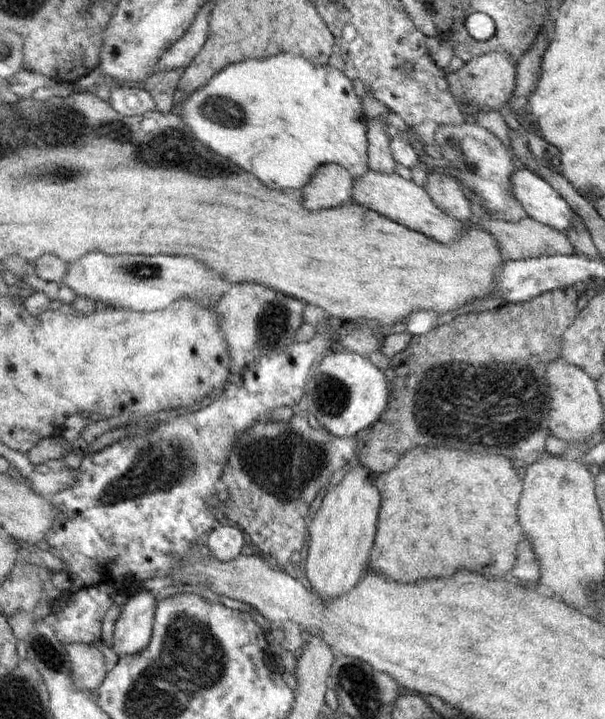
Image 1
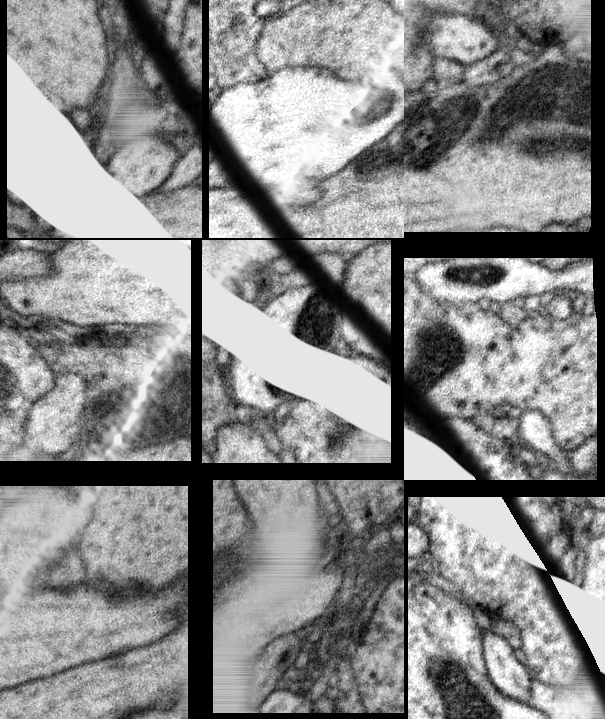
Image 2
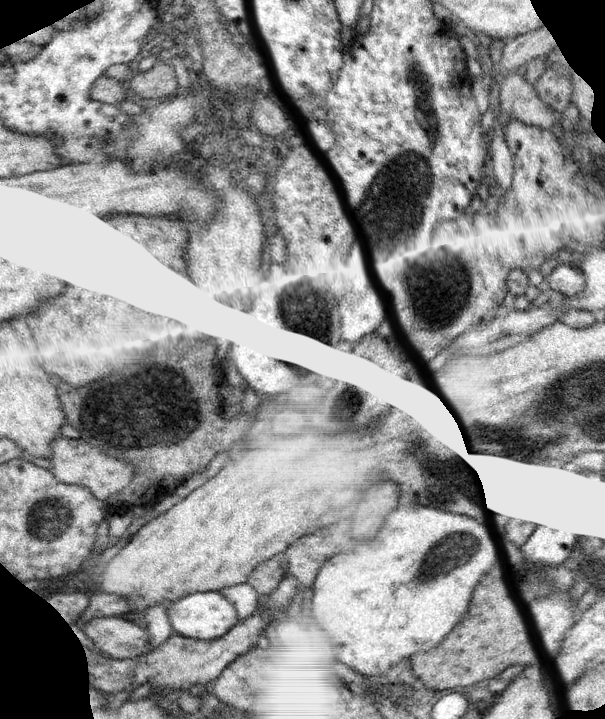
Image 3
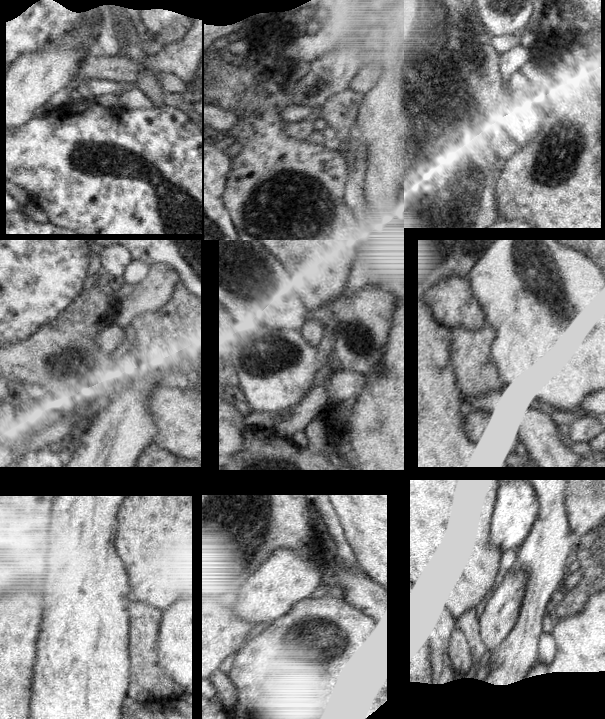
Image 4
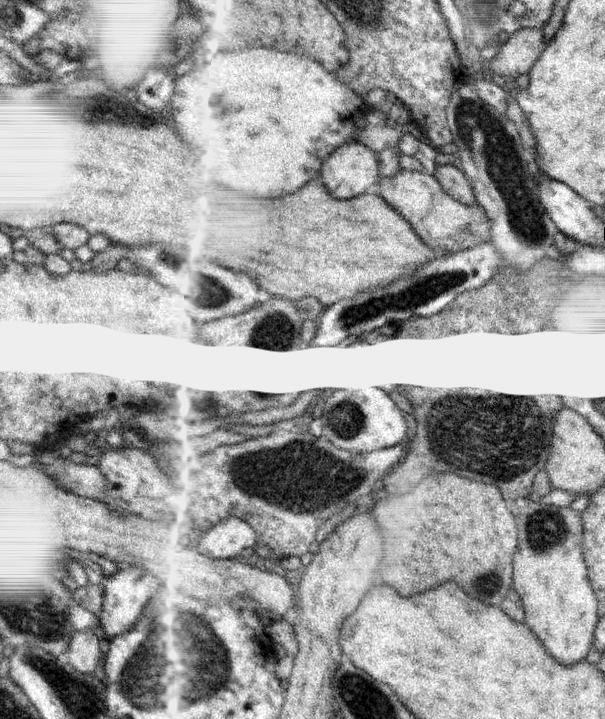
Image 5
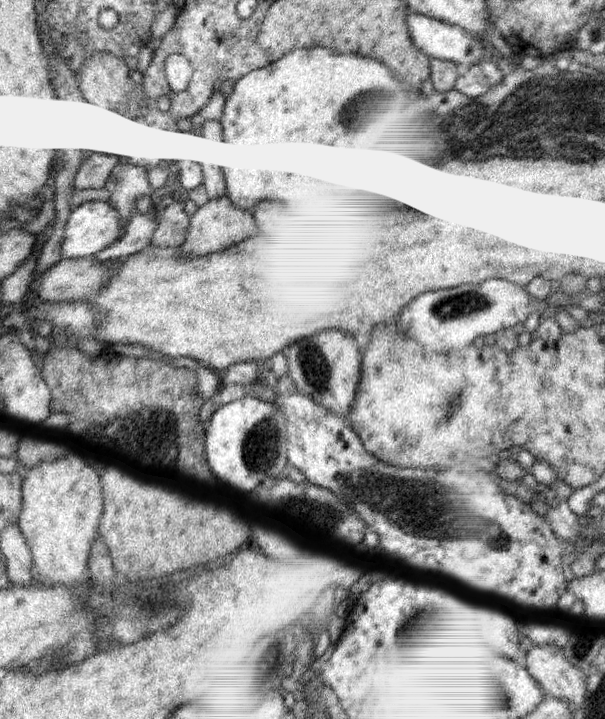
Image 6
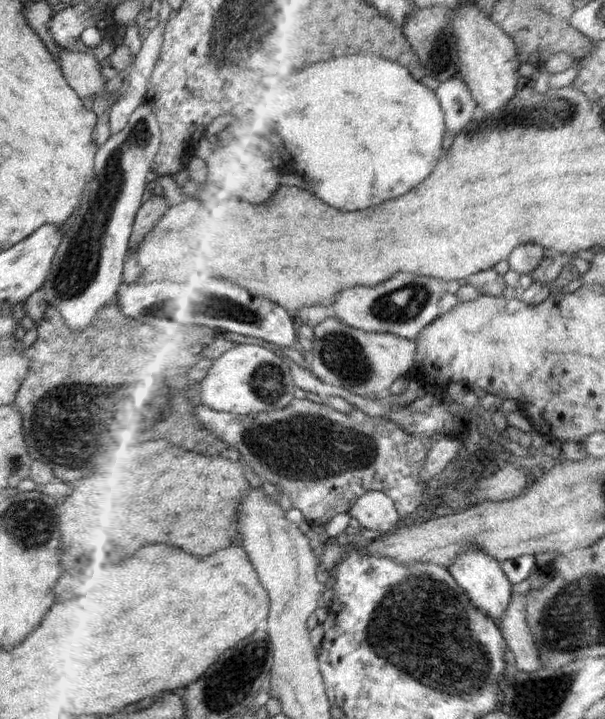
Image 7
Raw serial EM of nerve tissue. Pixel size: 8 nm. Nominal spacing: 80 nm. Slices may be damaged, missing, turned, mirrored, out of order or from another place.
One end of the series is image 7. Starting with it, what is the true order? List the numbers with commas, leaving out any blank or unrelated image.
7, 5, 1, 6, 2, 3, 4

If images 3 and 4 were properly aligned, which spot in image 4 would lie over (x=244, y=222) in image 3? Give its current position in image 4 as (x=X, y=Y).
(x=153, y=396)

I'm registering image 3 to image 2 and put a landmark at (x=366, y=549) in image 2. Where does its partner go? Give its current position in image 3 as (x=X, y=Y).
(x=281, y=120)

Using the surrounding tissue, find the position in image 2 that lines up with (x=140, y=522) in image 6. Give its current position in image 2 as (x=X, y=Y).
(x=121, y=551)

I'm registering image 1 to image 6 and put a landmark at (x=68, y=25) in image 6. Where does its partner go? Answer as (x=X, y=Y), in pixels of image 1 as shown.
(x=521, y=37)

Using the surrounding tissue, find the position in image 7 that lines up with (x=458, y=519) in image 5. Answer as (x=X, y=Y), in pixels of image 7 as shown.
(x=138, y=487)

